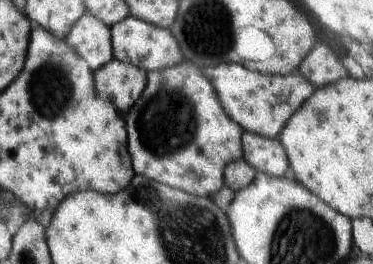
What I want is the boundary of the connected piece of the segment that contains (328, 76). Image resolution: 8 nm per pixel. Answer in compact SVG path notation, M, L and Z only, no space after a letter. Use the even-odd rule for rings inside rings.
M317 40L314 44L311 52L299 64L299 72L315 88L345 78L348 72L343 68L342 60L335 56L335 52L331 50L327 43L323 44L323 42Z

